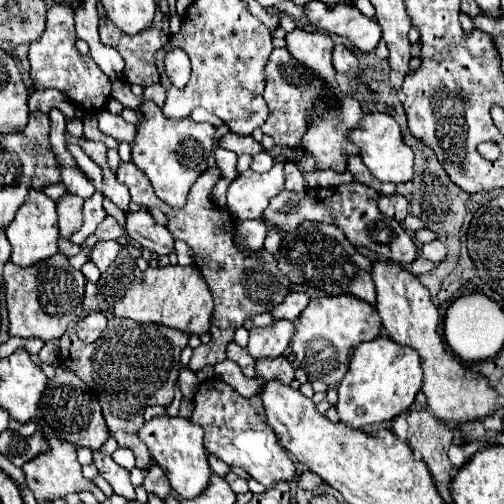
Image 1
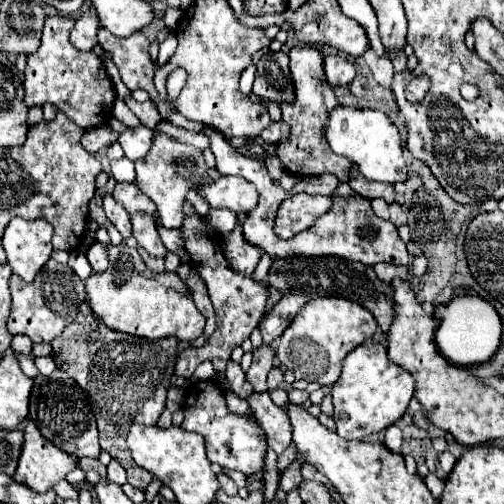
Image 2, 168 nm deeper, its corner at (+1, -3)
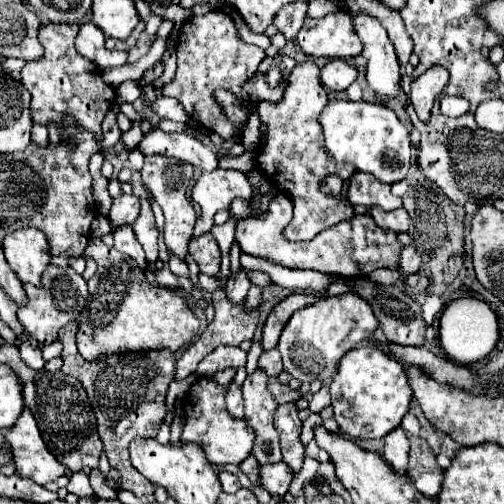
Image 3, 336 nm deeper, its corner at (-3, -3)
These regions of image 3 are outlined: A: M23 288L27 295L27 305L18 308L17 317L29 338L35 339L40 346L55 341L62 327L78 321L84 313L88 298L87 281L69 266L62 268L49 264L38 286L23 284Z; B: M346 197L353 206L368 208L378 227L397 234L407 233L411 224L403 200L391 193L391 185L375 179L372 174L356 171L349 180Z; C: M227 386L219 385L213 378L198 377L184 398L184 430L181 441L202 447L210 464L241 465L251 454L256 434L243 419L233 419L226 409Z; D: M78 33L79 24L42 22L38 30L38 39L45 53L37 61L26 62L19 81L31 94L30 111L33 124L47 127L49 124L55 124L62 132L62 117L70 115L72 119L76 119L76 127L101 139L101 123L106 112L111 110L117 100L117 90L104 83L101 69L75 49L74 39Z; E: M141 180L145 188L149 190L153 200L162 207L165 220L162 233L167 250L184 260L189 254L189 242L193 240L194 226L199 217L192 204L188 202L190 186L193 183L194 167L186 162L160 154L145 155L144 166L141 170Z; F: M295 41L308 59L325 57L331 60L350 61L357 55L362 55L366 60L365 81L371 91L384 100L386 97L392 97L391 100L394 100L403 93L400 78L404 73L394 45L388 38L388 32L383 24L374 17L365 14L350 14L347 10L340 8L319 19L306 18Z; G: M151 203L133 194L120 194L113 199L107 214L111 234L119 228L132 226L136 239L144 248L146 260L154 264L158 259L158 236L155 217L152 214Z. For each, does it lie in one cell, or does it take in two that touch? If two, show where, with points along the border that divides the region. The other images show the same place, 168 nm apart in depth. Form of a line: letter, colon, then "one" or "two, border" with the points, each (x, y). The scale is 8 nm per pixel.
A: one
B: two, border (402, 207), (384, 210), (380, 206), (375, 205), (368, 209)
C: one
D: one
E: one
F: two, border (351, 14), (353, 28), (361, 42), (361, 54)
G: two, border (139, 198), (140, 208), (132, 225)

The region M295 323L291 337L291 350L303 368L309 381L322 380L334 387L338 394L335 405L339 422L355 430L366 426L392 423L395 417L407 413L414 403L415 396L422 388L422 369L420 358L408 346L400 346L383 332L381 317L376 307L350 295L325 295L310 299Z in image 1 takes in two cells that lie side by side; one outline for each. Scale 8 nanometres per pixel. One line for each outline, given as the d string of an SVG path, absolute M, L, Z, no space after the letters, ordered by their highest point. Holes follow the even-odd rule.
M325 295L310 299L295 323L291 350L309 381L322 380L336 387L347 372L353 350L362 342L375 340L383 332L376 307L350 295Z
M385 333L375 340L362 342L353 350L347 372L335 387L339 422L355 430L368 425L391 424L414 403L422 388L422 376L420 358L413 348L396 344Z

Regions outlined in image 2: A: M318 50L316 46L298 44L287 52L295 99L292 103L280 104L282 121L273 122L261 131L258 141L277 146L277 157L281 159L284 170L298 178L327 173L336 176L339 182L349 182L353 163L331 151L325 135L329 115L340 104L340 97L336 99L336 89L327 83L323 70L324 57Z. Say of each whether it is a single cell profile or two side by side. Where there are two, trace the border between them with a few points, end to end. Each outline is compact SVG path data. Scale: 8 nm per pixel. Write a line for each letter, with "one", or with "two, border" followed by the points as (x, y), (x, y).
A: two, border (282, 121), (289, 127), (289, 135), (277, 145)

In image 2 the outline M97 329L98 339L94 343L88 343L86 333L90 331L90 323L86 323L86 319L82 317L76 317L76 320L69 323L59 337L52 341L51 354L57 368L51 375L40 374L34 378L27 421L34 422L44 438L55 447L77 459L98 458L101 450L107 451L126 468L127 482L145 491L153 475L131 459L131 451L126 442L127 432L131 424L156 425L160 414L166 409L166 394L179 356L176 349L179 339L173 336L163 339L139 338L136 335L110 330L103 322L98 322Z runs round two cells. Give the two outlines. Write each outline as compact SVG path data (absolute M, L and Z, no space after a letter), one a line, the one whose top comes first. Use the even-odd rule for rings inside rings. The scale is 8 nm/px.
M76 317L73 323L69 323L64 331L56 337L51 344L51 354L57 368L66 371L75 383L85 391L91 410L94 412L95 423L99 431L99 445L101 450L107 451L126 468L127 482L142 491L151 483L153 475L143 470L131 459L131 451L127 446L126 437L131 424L143 424L154 426L157 424L160 414L166 409L167 392L171 385L170 379L175 374L177 356L179 356L179 339L165 337L163 339L145 339L136 335L123 334L123 332L110 330L103 322L98 322L99 337L94 343L88 343L87 331L90 331L90 323L86 319Z
M56 368L51 375L40 374L34 378L27 416L29 420L36 424L50 443L77 459L98 458L100 455L99 431L85 391L60 368Z

